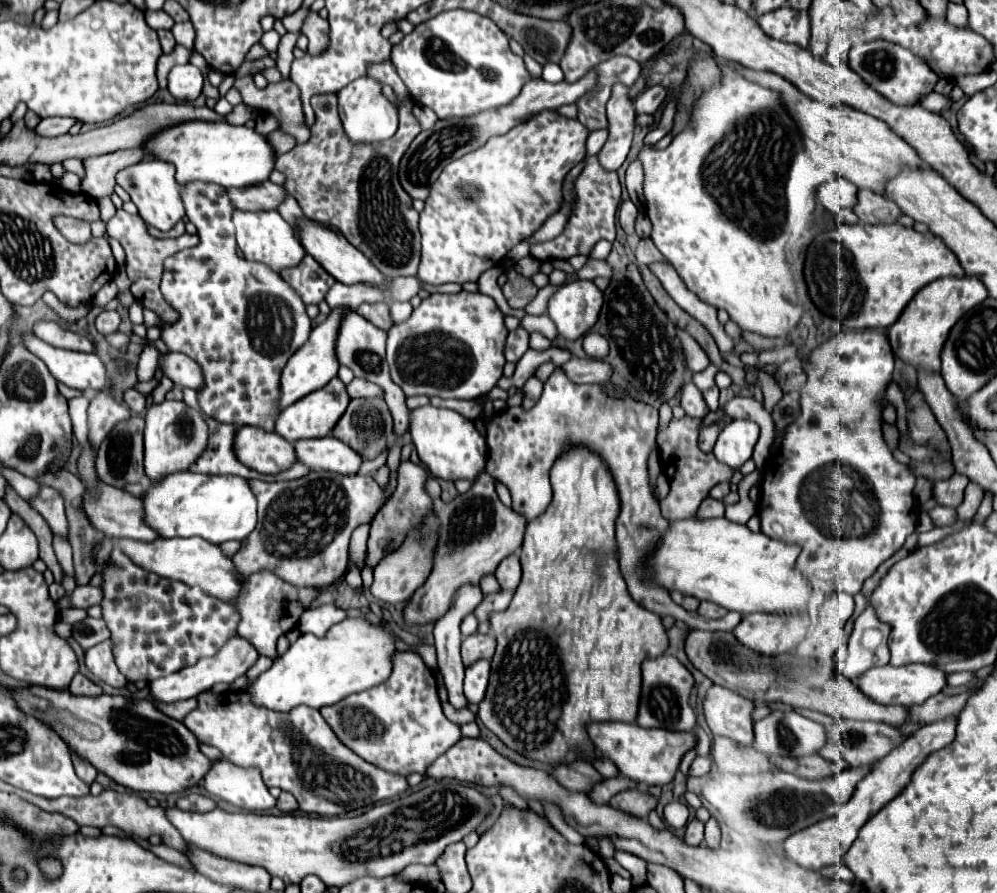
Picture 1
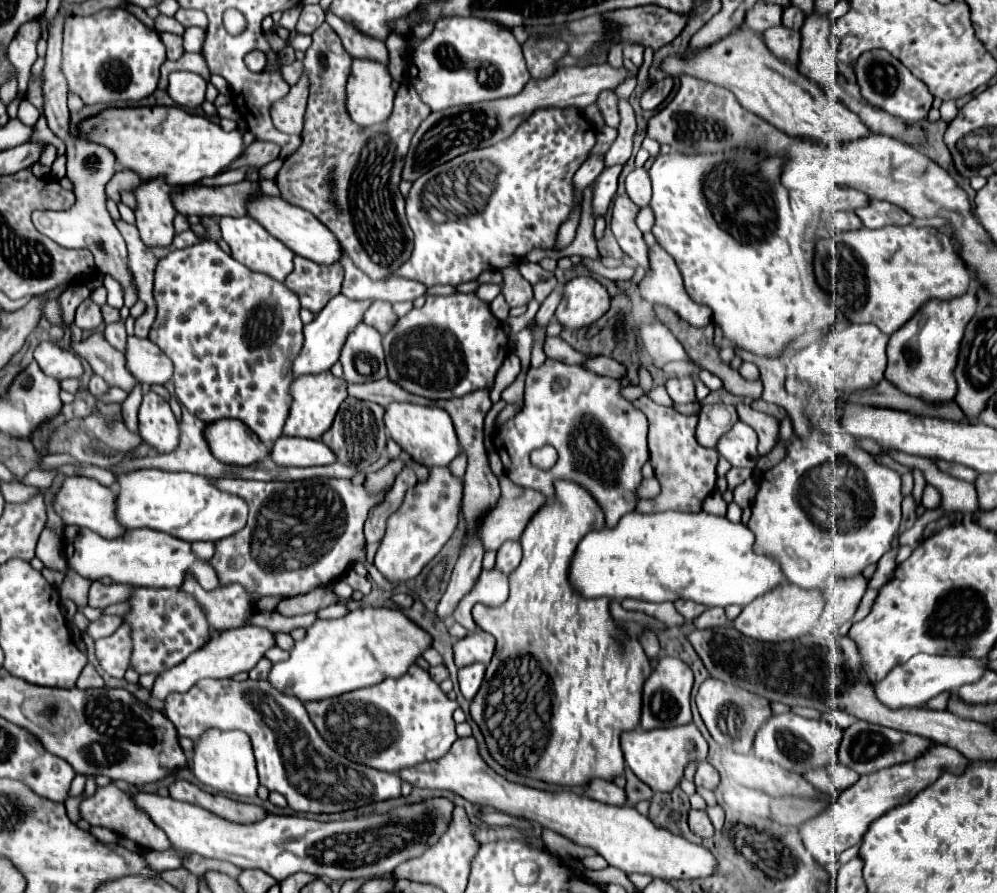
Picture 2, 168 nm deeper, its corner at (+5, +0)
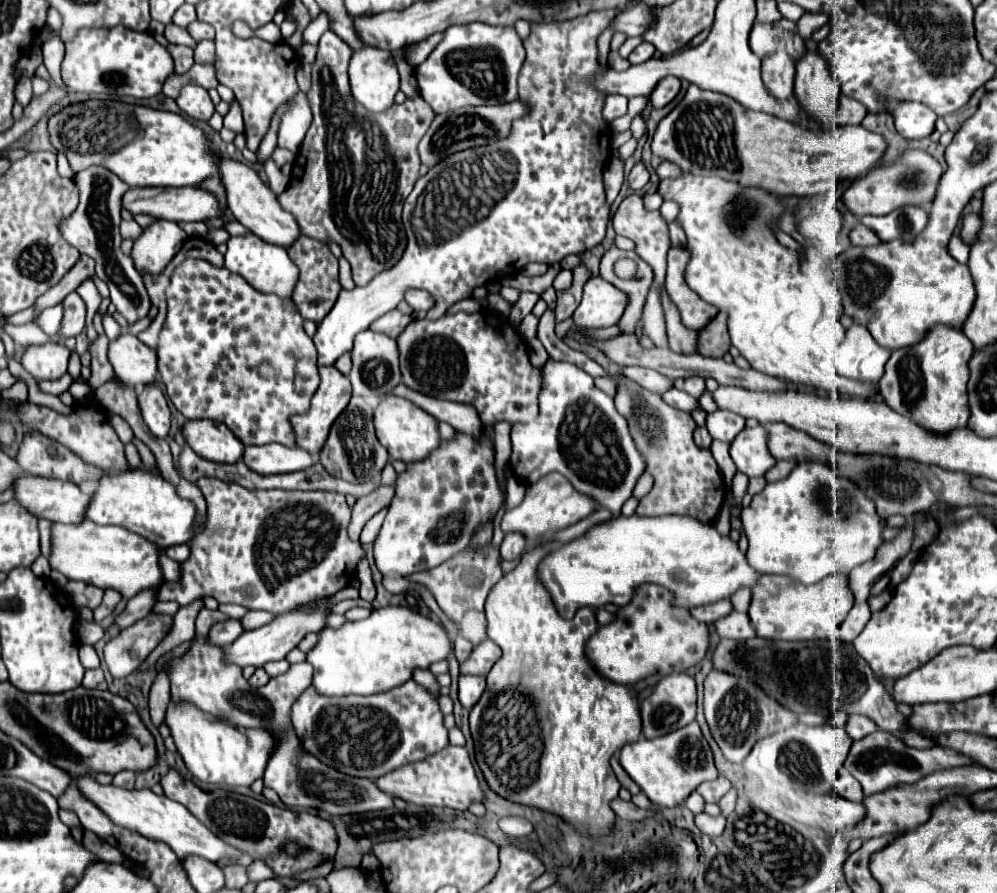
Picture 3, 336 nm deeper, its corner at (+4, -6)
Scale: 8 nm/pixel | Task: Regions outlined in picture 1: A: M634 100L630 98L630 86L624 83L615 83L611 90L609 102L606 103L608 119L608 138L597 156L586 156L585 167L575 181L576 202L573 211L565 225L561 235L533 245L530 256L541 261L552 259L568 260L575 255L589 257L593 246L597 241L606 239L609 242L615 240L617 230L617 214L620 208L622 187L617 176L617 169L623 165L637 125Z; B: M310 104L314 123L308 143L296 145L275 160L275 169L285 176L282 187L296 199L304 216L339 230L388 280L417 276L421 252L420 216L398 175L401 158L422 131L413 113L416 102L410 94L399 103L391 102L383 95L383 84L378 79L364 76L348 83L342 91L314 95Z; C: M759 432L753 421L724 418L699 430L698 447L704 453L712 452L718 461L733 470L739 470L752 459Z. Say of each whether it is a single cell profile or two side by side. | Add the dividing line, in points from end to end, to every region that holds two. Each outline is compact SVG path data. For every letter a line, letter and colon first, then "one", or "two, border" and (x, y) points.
A: two, border (596, 156), (598, 162), (605, 169), (616, 172)
B: two, border (338, 92), (339, 118), (346, 136), (353, 142), (389, 138), (397, 127), (399, 103)
C: two, border (729, 420), (718, 432), (711, 449), (712, 451)

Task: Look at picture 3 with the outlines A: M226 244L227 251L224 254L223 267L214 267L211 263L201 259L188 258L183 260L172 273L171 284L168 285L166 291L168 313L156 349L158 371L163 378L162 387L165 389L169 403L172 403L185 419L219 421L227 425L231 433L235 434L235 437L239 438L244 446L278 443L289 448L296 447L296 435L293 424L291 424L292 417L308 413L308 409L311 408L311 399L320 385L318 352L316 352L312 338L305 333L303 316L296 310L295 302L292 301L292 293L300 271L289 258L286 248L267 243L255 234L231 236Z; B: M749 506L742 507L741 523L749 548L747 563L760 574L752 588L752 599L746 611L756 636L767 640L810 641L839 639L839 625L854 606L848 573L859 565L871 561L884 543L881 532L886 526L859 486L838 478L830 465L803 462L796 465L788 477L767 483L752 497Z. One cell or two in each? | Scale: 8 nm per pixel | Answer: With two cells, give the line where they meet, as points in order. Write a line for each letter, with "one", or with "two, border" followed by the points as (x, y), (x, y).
A: two, border (224, 265), (231, 272), (238, 273), (261, 292), (276, 294), (283, 298), (291, 298)
B: two, border (760, 574), (789, 575), (805, 584), (817, 582), (837, 571), (847, 574)

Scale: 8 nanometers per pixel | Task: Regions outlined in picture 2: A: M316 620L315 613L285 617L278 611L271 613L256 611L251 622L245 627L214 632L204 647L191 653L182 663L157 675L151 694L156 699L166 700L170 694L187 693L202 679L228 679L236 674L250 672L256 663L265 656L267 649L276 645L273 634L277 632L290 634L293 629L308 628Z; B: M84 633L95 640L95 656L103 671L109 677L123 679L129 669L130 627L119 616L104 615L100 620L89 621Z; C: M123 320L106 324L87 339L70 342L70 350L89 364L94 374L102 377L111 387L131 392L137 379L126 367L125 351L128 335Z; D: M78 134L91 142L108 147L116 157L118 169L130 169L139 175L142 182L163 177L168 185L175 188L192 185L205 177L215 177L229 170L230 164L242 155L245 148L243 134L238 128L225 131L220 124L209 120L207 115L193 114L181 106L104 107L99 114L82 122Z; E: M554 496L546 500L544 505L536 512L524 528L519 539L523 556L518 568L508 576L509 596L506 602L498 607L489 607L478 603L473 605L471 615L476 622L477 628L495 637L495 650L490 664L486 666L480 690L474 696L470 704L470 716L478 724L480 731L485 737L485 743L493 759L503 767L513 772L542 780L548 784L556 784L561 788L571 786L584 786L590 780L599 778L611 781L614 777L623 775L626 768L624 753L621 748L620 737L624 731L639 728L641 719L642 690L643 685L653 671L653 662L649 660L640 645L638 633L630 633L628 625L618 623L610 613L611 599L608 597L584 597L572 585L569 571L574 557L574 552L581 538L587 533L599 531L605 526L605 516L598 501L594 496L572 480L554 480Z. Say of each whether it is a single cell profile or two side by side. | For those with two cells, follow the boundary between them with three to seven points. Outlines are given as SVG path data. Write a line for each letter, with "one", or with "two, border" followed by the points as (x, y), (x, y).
A: two, border (250, 624), (263, 626), (273, 633)
B: two, border (123, 624), (120, 624), (107, 636), (95, 640)
C: two, border (102, 330), (103, 336), (124, 353)
D: one
E: one

